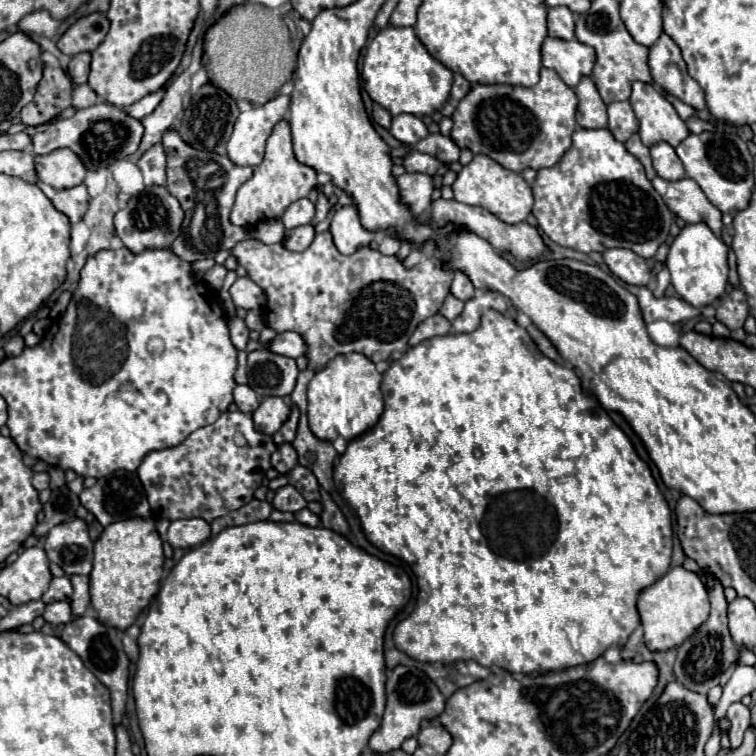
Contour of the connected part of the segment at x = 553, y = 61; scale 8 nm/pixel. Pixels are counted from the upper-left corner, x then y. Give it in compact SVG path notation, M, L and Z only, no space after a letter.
M547 37L541 47L541 57L543 67L557 71L569 87L575 87L581 77L591 75L595 63L593 47L579 43L577 39L563 41L557 37Z

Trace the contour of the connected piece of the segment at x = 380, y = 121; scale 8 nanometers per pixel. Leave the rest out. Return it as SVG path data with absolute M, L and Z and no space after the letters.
M373 105L371 117L373 117L373 121L375 121L377 125L381 125L381 127L385 127L385 129L391 127L391 115L389 115L389 111L385 111L381 105Z

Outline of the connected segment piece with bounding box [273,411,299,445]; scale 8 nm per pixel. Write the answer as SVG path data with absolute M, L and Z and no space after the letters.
M291 411L291 415L289 415L289 419L283 423L283 427L273 435L273 439L275 439L275 443L279 445L279 443L291 443L293 439L295 439L295 431L297 431L297 417L299 417L299 413L297 411Z

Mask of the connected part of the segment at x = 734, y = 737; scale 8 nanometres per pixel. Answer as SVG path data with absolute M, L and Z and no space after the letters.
M731 703L729 711L727 711L727 719L731 721L731 729L729 729L729 737L731 737L731 747L739 747L743 741L743 733L749 727L749 707L745 707L743 703Z

